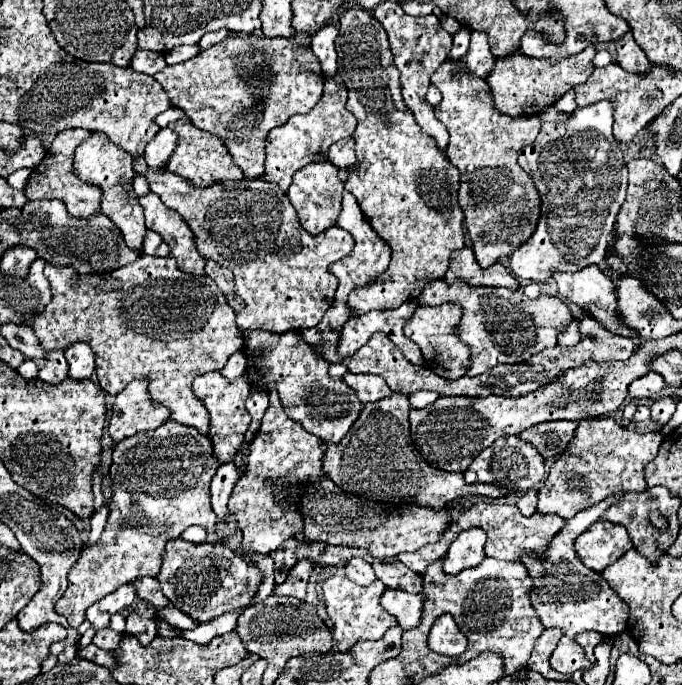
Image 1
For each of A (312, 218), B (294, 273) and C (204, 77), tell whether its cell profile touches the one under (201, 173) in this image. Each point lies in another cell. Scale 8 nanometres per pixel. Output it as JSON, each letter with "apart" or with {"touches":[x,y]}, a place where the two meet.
{"A":"apart","B":{"touches":[198,185]},"C":{"touches":[222,140]}}

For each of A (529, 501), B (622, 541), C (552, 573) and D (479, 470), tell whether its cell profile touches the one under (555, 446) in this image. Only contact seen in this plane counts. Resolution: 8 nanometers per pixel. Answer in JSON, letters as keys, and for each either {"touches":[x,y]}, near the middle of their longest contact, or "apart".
{"A":"apart","B":"apart","C":"apart","D":{"touches":[532,445]}}

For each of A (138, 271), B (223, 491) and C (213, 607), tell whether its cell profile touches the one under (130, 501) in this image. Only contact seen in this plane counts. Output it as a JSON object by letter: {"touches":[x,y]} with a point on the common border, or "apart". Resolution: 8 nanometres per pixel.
{"A":{"touches":[188,426]},"B":{"touches":[210,495]},"C":{"touches":[163,554]}}

